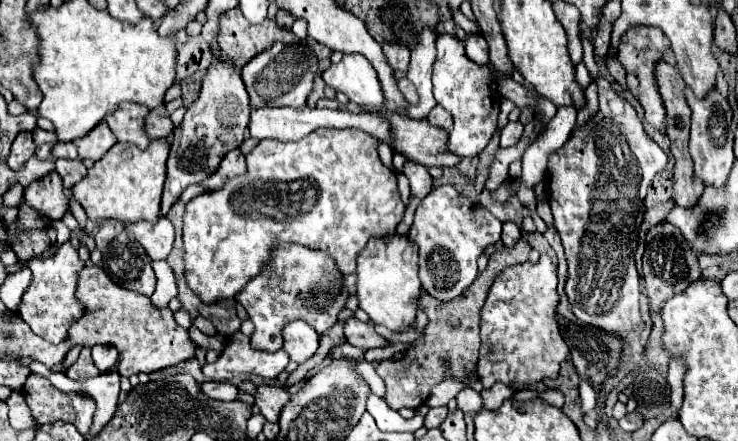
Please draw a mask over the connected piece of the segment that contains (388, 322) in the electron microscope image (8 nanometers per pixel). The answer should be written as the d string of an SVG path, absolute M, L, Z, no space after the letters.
M386 237L372 239L358 261L358 301L360 307L370 315L372 323L380 323L390 331L408 331L416 321L418 297L420 297L420 279L418 279L418 253L416 245L408 237Z

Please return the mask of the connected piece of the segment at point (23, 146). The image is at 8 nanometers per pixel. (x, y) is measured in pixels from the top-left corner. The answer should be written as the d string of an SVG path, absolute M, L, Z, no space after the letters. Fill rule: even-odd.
M20 131L16 141L12 143L12 153L10 153L10 159L7 159L8 167L18 171L22 167L22 163L34 155L34 151L36 151L36 145L32 141L32 133Z

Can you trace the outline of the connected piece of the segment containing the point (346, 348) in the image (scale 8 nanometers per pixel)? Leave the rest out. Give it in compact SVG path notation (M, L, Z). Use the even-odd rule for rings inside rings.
M347 342L337 346L331 353L333 359L340 359L343 357L361 359L363 358L366 351L355 347Z

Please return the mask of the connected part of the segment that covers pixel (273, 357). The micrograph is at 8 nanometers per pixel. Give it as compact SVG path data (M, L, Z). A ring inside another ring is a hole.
M236 331L226 339L226 347L218 361L202 367L208 381L230 381L236 375L258 375L264 379L276 379L288 365L288 353L284 349L276 353L252 349L250 339Z

